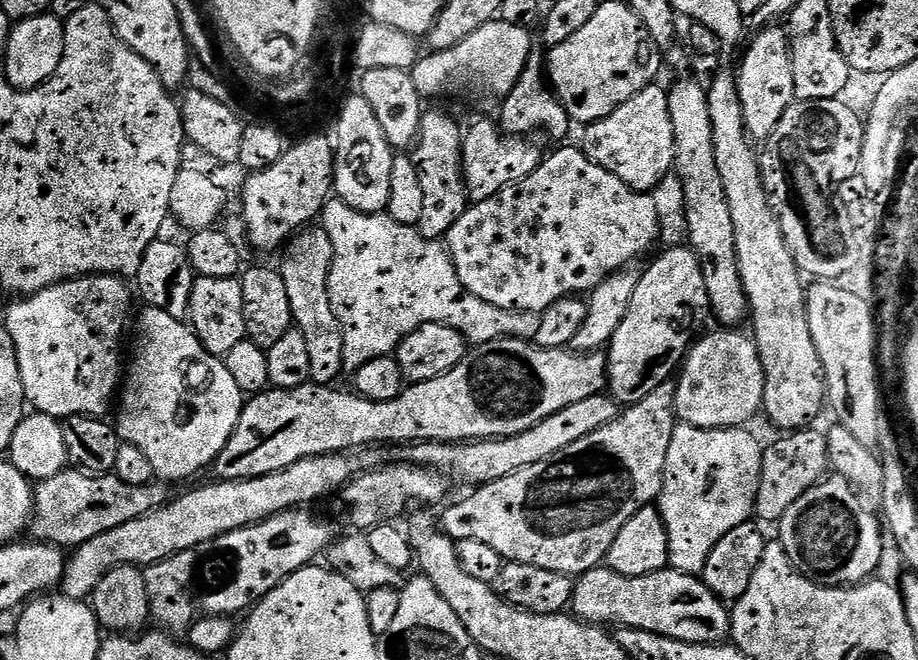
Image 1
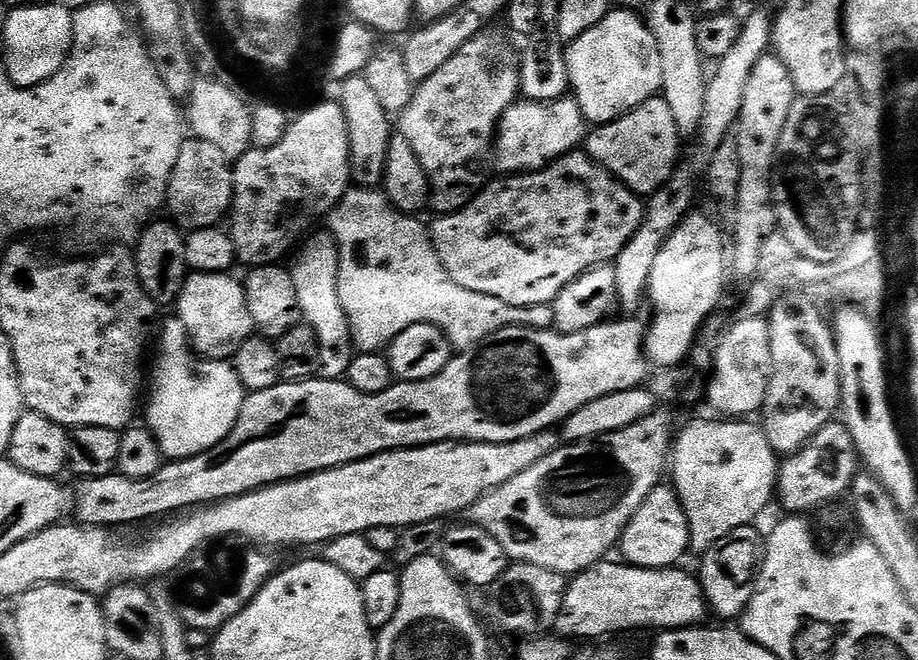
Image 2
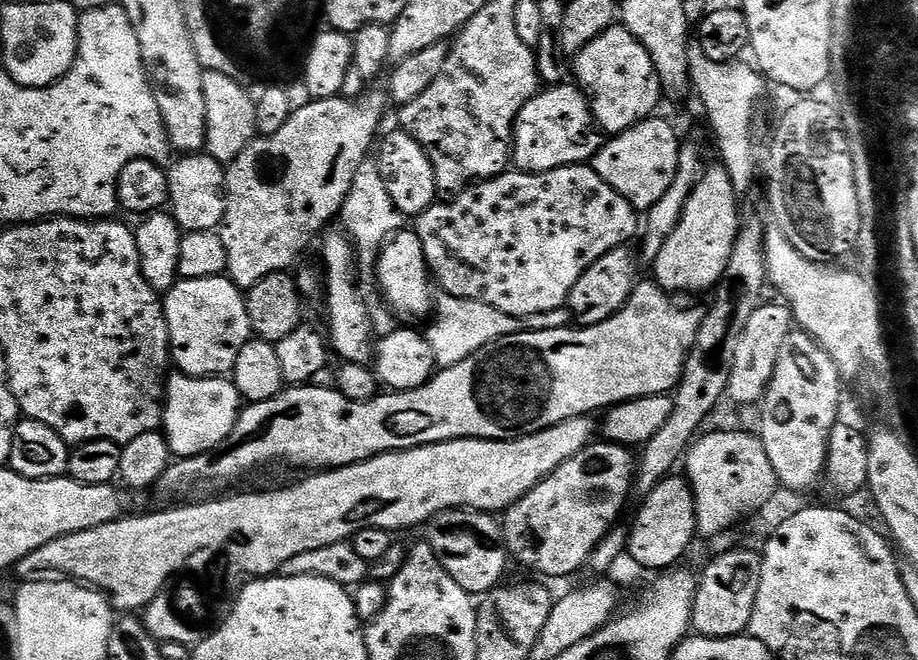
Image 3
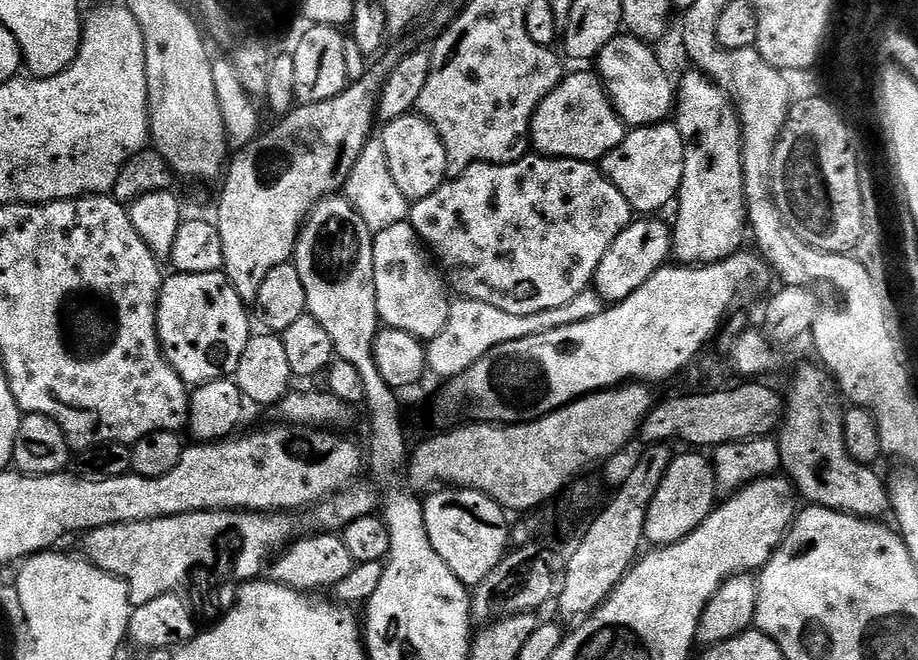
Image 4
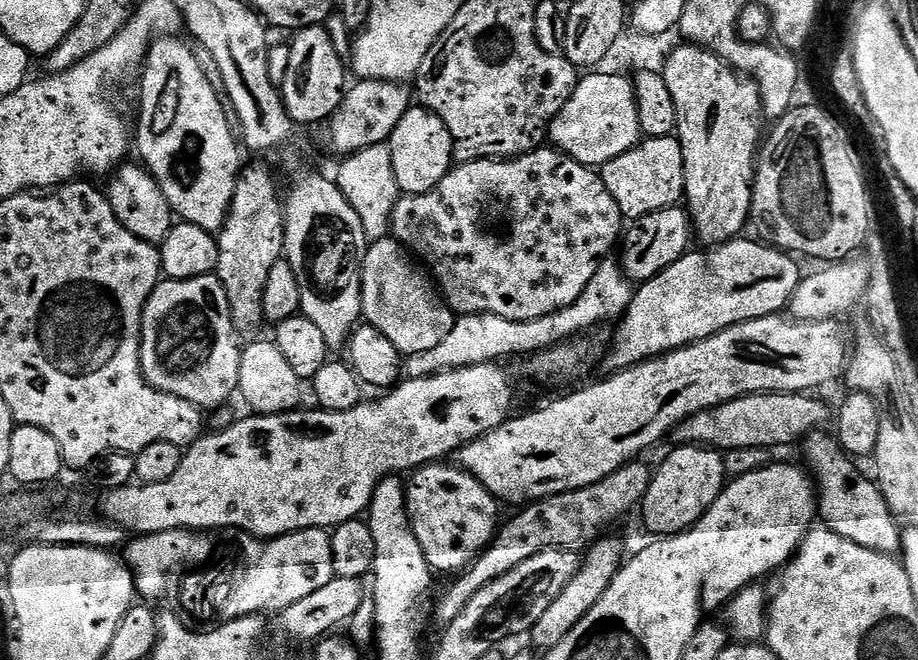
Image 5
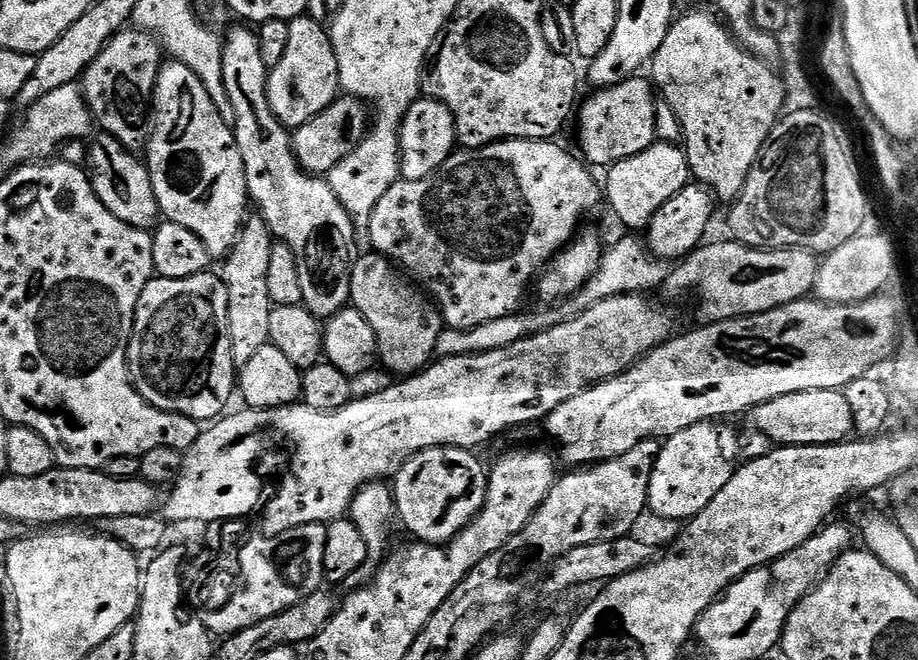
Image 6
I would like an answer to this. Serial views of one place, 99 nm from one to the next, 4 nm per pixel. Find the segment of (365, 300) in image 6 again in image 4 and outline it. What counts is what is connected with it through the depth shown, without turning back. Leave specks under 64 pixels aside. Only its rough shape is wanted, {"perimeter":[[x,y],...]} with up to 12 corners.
{"perimeter":[[411,223],[375,233],[381,325],[421,342],[450,292]]}

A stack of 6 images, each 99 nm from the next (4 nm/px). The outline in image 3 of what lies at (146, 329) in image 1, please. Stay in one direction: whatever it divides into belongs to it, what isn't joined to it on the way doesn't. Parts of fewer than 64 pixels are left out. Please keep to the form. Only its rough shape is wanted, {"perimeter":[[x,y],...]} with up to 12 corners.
{"perimeter":[[169,375],[162,431],[173,457],[213,452],[234,430],[231,379]]}

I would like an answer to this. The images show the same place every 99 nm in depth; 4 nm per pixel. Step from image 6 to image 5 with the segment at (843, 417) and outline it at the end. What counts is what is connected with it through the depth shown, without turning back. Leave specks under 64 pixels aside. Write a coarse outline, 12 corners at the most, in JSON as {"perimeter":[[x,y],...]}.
{"perimeter":[[754,392],[681,421],[671,439],[717,450],[803,441],[815,395]]}

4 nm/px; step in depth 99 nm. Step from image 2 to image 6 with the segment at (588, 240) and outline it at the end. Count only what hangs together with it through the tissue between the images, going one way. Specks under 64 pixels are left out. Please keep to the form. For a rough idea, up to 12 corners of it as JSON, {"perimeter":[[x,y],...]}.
{"perimeter":[[560,142],[457,150],[371,247],[447,327],[513,315],[601,185]]}

